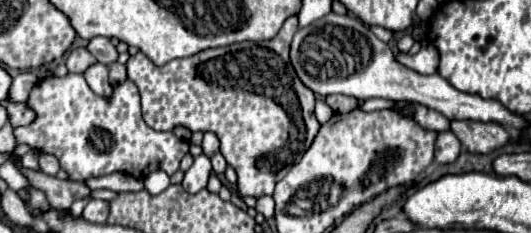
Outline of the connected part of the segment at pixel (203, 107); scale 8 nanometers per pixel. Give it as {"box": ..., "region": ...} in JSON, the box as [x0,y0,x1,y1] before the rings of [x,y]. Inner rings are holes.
{"box":[125,16,319,198],"region":[[[291,16],[273,40],[211,48],[165,66],[155,66],[137,52],[125,66],[139,88],[143,120],[153,130],[185,126],[191,132],[217,134],[221,154],[237,172],[239,192],[253,198],[273,194],[285,170],[301,160],[319,132],[313,114],[315,94],[295,76],[289,62],[289,44],[297,28],[297,16]]]}

